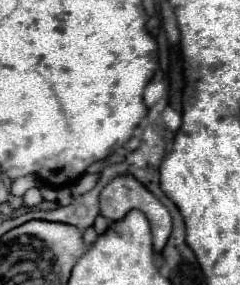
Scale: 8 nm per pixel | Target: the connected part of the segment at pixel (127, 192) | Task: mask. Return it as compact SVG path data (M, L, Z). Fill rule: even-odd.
M120 174L100 192L100 212L108 220L120 220L132 208L142 210L150 220L154 250L160 252L172 230L170 212L132 174Z

